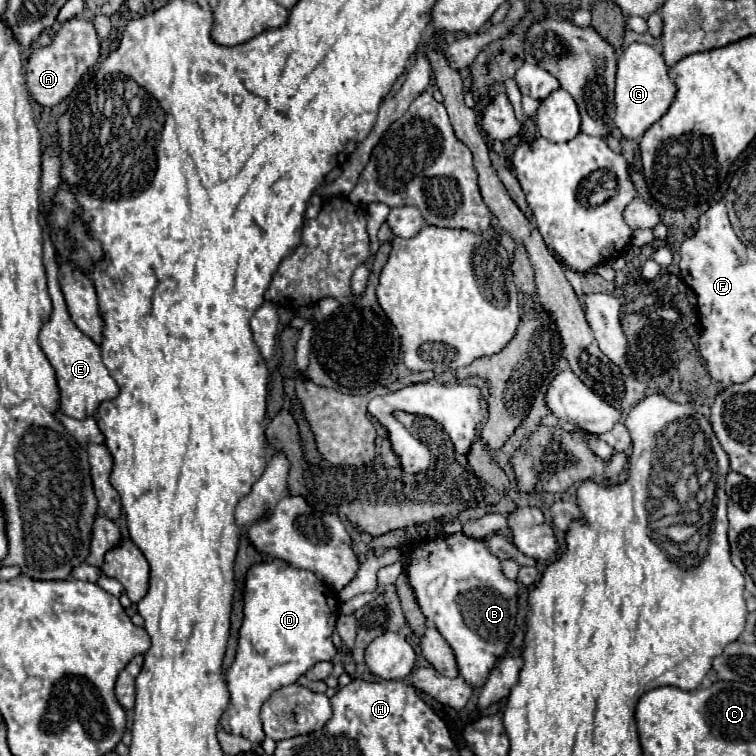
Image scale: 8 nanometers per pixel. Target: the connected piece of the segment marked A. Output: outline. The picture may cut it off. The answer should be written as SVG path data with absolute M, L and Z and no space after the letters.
M72 18L64 22L52 44L44 48L34 48L28 58L26 86L30 98L34 98L42 106L60 104L72 94L72 90L78 86L82 76L96 66L98 58L100 58L100 40L96 36L96 28L92 26L92 20Z

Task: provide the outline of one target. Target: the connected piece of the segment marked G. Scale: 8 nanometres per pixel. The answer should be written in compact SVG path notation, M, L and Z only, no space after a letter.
M632 42L618 60L616 72L616 118L614 124L624 138L640 138L660 120L676 98L676 84L668 76L668 66L660 52L642 42Z

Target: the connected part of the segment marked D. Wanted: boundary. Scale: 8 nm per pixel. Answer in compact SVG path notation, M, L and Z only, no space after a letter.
M278 558L248 568L238 652L226 674L230 706L220 718L220 726L226 732L262 744L266 736L260 722L260 708L268 696L282 686L294 684L316 662L336 656L338 650L332 642L332 632L336 628L338 602L328 594L324 596L324 588L314 572L294 568Z

